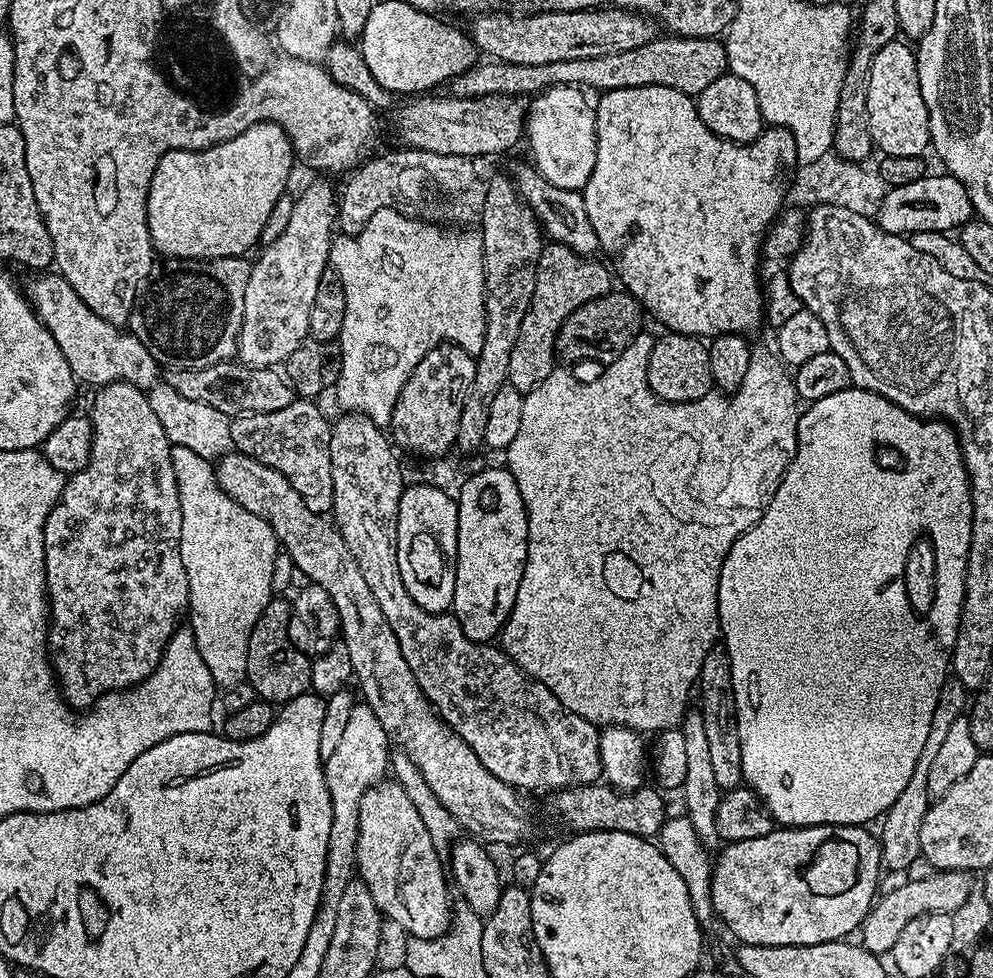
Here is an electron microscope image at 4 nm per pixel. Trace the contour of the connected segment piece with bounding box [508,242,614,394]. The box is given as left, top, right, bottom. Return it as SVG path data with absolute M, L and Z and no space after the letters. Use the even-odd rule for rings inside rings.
M545 243L536 267L534 298L530 298L530 306L526 310L526 318L522 318L522 326L518 329L518 342L514 342L514 350L510 353L508 383L514 386L514 390L531 394L536 387L539 389L543 386L548 375L554 370L552 359L555 361L558 356L556 339L562 322L566 322L566 318L570 318L570 314L574 314L574 310L578 310L578 306L582 306L594 298L605 296L608 292L613 291L614 276L610 271L609 265L607 263L604 264L599 264L596 258L592 256L583 256L574 250L570 250L570 246L565 244Z

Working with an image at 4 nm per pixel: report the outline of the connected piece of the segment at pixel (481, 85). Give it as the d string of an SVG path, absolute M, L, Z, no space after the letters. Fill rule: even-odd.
M675 34L657 36L637 50L619 51L618 54L598 55L588 59L571 59L567 62L544 63L542 66L522 66L520 63L502 63L493 60L483 62L474 64L470 70L452 78L450 90L453 95L459 98L484 97L484 95L520 98L525 96L524 94L537 95L556 85L594 88L598 90L597 92L660 85L697 96L717 77L725 75L728 69L728 55L721 39Z

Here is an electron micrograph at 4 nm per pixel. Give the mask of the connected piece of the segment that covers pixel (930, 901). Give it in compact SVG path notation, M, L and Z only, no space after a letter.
M933 871L924 879L908 880L897 891L881 895L870 907L860 927L860 942L876 955L891 953L904 927L914 918L930 913L957 913L974 890L975 875L966 871Z

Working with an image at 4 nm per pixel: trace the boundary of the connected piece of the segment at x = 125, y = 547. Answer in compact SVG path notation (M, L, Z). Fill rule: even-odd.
M97 394L90 413L92 422L92 450L89 462L78 473L67 477L60 500L52 507L44 527L44 573L48 587L48 651L53 673L65 700L76 710L87 710L107 692L118 692L142 683L160 665L170 638L176 633L188 607L188 579L182 566L180 535L182 534L182 506L178 502L178 482L174 478L172 443L161 422L150 407L147 395L103 396Z

